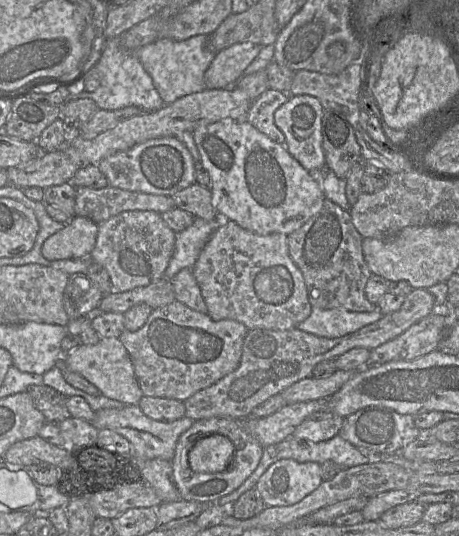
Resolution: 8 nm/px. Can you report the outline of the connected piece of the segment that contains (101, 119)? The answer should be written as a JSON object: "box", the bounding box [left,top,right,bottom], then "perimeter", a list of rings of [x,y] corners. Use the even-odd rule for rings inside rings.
{"box":[79,106,146,139],"perimeter":[[[134,106],[115,111],[98,109],[90,120],[81,127],[79,135],[84,139],[94,139],[99,134],[112,129],[119,123],[146,113],[143,109]]]}

